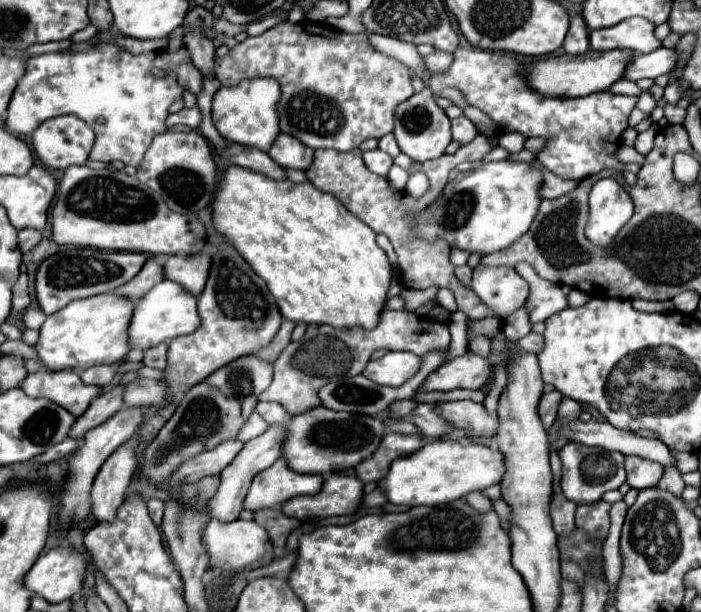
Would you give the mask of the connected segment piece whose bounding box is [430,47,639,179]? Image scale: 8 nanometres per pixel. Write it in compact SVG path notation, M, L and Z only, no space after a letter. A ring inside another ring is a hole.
M458 49L454 63L446 75L430 75L430 87L438 95L444 87L458 87L472 107L482 109L498 125L498 131L520 131L526 137L550 137L540 151L540 163L562 179L584 179L600 169L638 171L614 159L620 135L628 127L628 115L638 96L592 93L576 99L544 99L528 89L522 77L522 65L510 53L494 53L482 49Z

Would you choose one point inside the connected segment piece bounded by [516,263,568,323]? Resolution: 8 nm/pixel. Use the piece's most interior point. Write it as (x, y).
(545, 298)

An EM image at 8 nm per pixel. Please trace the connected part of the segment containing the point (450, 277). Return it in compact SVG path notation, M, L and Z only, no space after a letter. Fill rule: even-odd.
M480 133L472 143L468 143L466 147L460 147L454 155L442 155L438 159L424 161L422 171L430 179L430 189L420 199L414 199L414 197L400 193L400 191L394 191L384 177L370 173L364 165L364 161L362 161L360 149L354 149L354 151L348 151L348 153L338 153L334 149L318 149L316 155L314 155L314 163L312 163L310 171L306 171L306 177L320 191L334 195L352 215L356 215L362 223L366 223L374 233L384 233L390 239L390 243L392 243L392 247L398 255L398 265L402 269L402 277L404 277L406 287L410 287L410 289L428 289L432 285L434 287L446 287L454 293L458 309L464 311L470 319L484 319L484 317L490 317L490 315L498 317L496 311L492 311L486 303L482 303L478 297L474 297L474 293L468 291L458 281L458 277L454 275L454 265L450 263L448 243L442 241L442 239L438 239L434 243L422 241L420 237L414 235L410 221L406 221L408 215L418 215L422 209L426 209L426 205L434 203L440 197L440 193L442 193L442 189L448 181L450 169L454 169L462 161L470 161L470 163L478 165L492 149L494 149L492 141L486 135Z

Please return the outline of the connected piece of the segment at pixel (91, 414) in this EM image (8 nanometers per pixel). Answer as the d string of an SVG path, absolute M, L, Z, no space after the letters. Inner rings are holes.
M116 385L110 391L102 393L98 399L94 399L94 403L90 405L90 411L86 411L86 415L78 417L76 423L72 425L70 437L82 439L86 431L90 431L92 427L98 427L100 423L110 419L110 415L114 415L116 411L120 411L124 407L122 397L124 397L124 385Z

